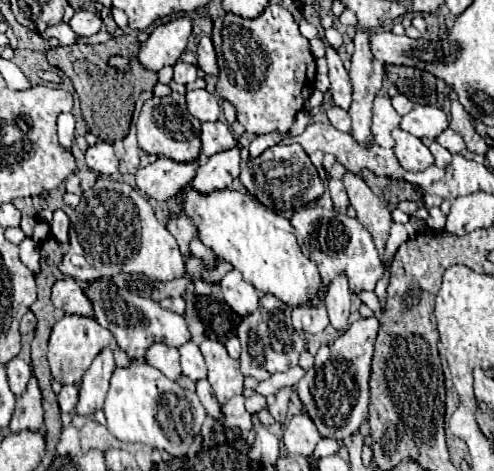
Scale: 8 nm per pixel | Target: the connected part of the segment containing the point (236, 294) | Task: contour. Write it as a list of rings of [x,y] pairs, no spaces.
[[[233,270],[229,272],[223,280],[221,280],[221,294],[223,300],[239,314],[239,316],[247,316],[249,312],[253,312],[257,308],[259,302],[259,292],[243,280],[243,276]]]

